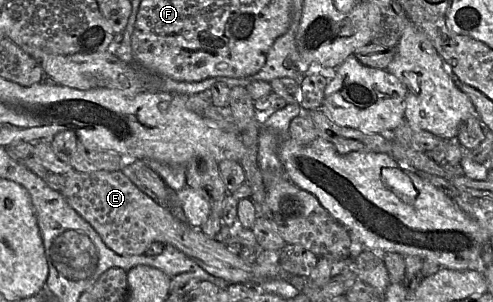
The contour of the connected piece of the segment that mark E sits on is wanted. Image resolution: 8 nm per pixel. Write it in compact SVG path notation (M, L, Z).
M73 169L63 176L65 183L60 193L66 202L93 227L103 243L120 256L144 254L152 243L160 242L183 252L204 271L228 285L261 284L271 279L258 275L252 264L244 262L220 241L208 238L200 229L173 216L165 205L160 205L140 191L121 171L82 173Z

